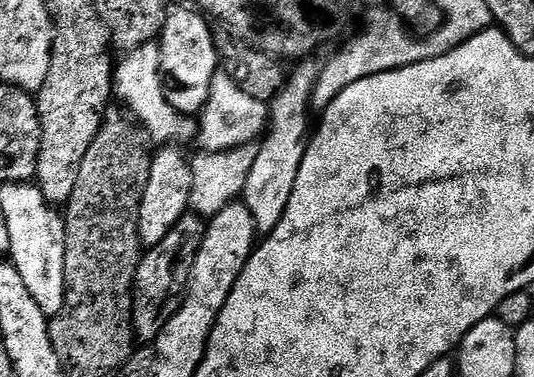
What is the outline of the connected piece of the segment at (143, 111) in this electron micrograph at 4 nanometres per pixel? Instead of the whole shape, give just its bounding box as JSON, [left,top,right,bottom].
[113,41,193,145]

